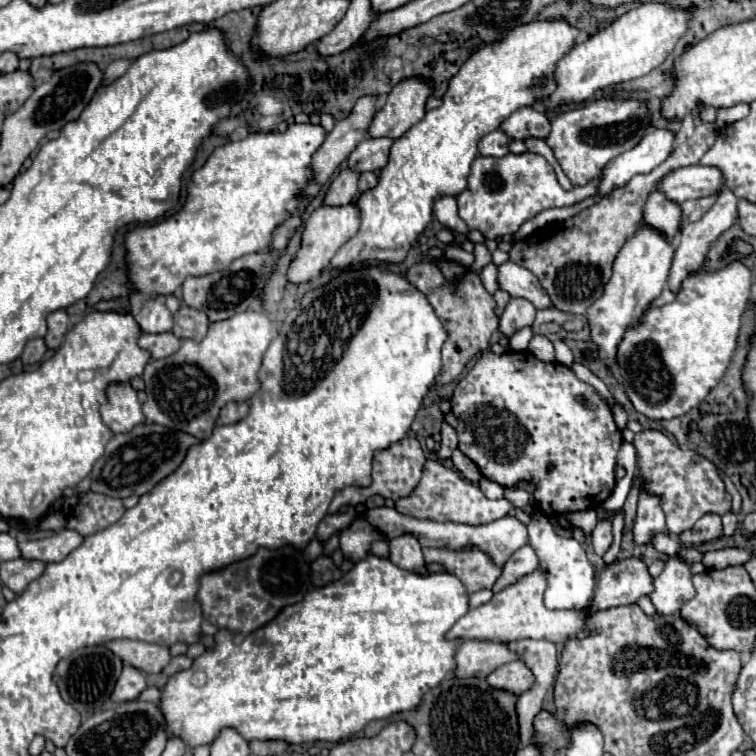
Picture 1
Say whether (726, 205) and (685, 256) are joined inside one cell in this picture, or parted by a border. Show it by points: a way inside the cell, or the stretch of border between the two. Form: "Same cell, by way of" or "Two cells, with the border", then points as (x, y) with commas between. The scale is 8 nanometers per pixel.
Same cell, by way of (711, 234)

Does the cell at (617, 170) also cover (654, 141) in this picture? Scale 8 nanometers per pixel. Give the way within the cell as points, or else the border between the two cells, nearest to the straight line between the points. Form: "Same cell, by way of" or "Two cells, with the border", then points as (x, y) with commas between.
Same cell, by way of (645, 146)

